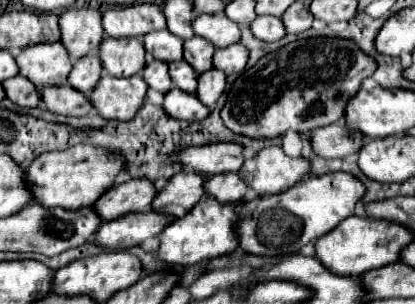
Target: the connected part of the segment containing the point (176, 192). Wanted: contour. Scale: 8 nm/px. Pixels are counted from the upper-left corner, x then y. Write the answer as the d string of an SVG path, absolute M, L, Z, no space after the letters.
M191 171L173 175L151 203L151 209L173 217L187 215L187 211L191 211L191 207L203 199L203 179L207 177L191 175Z

